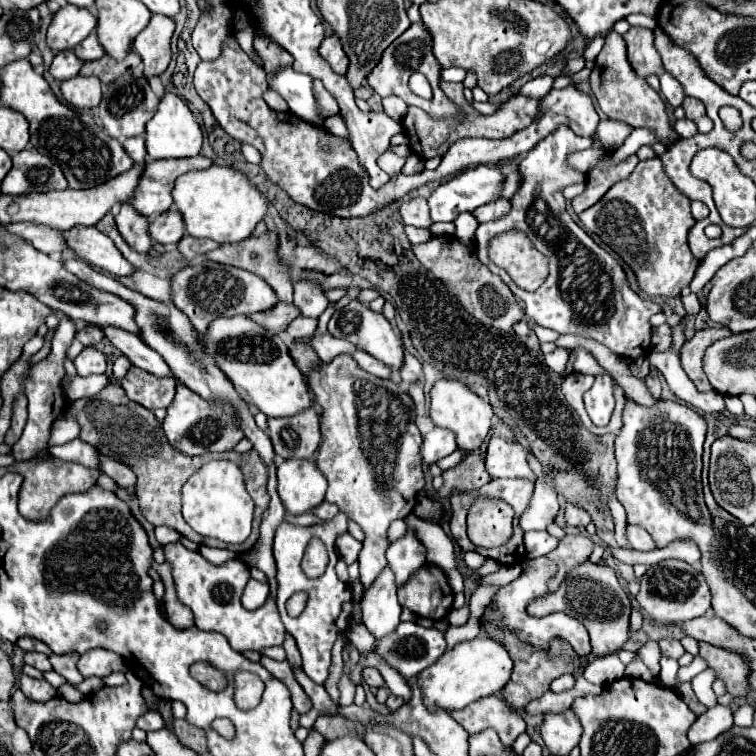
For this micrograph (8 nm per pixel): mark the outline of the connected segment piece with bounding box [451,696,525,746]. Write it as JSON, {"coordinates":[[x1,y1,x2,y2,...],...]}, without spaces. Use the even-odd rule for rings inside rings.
{"coordinates":[[497,696,479,698,477,702,469,704,465,710,451,712,451,716,469,732,481,732,483,728,495,728,503,744,513,744,513,740,525,732,525,720,519,716,517,710,511,710,505,700]]}

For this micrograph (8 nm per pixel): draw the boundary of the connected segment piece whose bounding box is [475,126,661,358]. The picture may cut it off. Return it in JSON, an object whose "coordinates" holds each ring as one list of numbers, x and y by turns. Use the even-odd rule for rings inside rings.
{"coordinates":[[559,126,555,132,551,132,549,136,545,136,543,140,539,140,539,144,535,146,535,148,531,148,529,152,527,152,527,156,519,162,519,174,521,174,521,184,519,184,519,190,513,194,513,198,509,200,511,202,511,210,509,210,509,214,507,216,503,216,503,218,499,218,497,222,493,220,493,222,485,222,485,224,479,224,477,226,477,230,475,230,475,254,477,254,477,258,481,260,481,264,485,264,493,274,497,274,497,276,501,276,501,280,509,286,509,278,507,278,507,274,501,270,501,268,497,268,495,264,491,264,489,260,487,260,487,240,491,238,491,236,495,236,495,234,499,234,499,232,505,232,507,228,519,228,519,230,523,230,529,238,531,238,531,242,535,244,535,248,539,250,539,252,543,252,547,258,549,258,549,276,547,276,547,280,543,282,543,286,541,288,537,288,535,292,525,292,525,290,521,290,521,288,517,288,517,286,509,286,511,288,511,292,515,294,515,298,517,300,521,300,523,302,523,310,525,310,525,314,531,318,531,320,535,320,535,324,539,324,539,326,545,326,545,328,551,328,551,330,555,330,555,332,559,332,559,334,581,334,586,338,595,338,595,340,599,340,601,344,605,344,613,354,617,354,617,356,625,356,625,358,637,358,637,356,641,356,641,354,647,354,649,352,649,348,651,348,651,324,649,324,649,318,653,316,653,314,657,314,657,312,661,312,661,306,659,304,655,304,655,302,645,302,641,296,637,296,631,288,629,288,629,284,627,284,627,280,625,280,625,272,621,270,621,266,619,266,619,262,617,260,613,260,611,256,609,256,609,252,603,252,603,248,601,246,597,246,595,242,593,242,593,238,589,236,589,234,585,234,573,220,571,220,571,216,565,212,565,198,563,198,563,188,565,186,569,186,569,184,577,184,577,182,585,182,585,174,581,174,581,172,577,172,577,170,569,170,569,164,567,164,567,156,569,154,573,154,573,152,579,152,579,150,585,150,585,148,591,148,591,138,581,138,581,136,577,136,569,126],[627,284,627,304,625,304,625,300,623,300,623,294,621,294,621,290,623,290,623,286]]}

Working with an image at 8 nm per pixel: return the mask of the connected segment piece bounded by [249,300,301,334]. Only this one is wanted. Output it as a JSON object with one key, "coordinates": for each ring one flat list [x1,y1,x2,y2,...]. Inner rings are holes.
{"coordinates":[[279,300,273,308,265,310,265,312,255,312,255,314,249,314,251,320,255,320,261,328,265,328,267,332,273,332,273,334,279,334,283,332,297,316,299,316,299,308,295,304,289,304,289,302,283,302]]}

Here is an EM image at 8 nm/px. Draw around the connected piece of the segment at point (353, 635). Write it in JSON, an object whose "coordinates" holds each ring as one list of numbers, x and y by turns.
{"coordinates":[[359,624,359,626,351,628,351,630,347,632,347,638,349,638,349,642,353,642,355,648,357,648,359,652,363,652,363,654,369,652,369,650,375,646,375,638,373,638,373,634,367,630,365,624]]}

